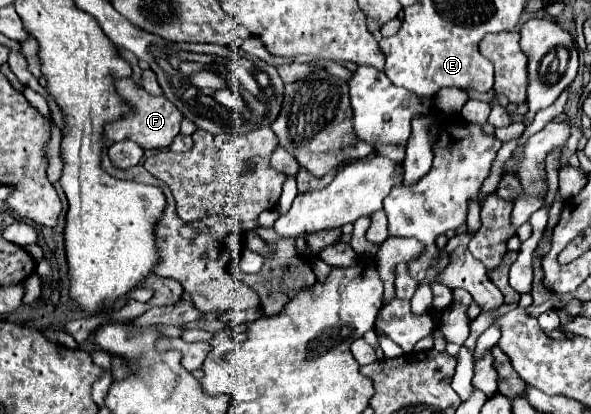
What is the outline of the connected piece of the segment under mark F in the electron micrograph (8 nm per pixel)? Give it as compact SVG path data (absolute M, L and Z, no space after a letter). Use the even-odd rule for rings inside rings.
M131 78L125 80L117 80L117 90L119 94L129 100L135 106L135 114L131 114L129 118L121 118L119 122L107 124L105 126L105 136L109 142L119 142L119 140L133 140L137 142L143 150L161 150L171 146L173 138L179 134L179 124L183 120L181 112L165 98L165 96L151 96L149 92L145 92L143 88L135 86L135 82Z

